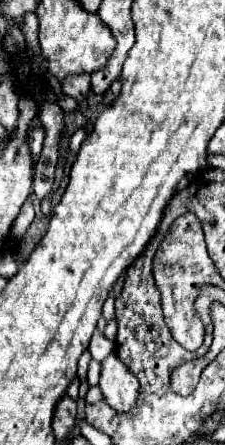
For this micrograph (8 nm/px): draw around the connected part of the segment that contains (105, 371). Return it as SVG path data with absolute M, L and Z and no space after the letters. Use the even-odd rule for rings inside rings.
M113 353L101 363L101 383L105 403L117 411L125 413L133 409L139 395L139 381L125 369L121 359Z

